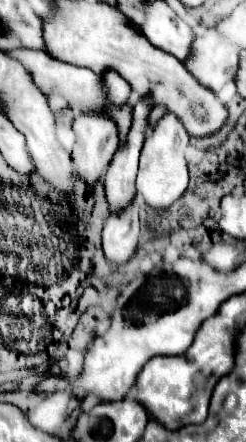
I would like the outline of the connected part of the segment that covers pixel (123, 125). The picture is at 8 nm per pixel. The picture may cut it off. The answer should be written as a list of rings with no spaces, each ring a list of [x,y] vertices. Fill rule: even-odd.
[[[131,105],[121,107],[121,109],[113,107],[113,109],[111,109],[111,117],[113,117],[113,121],[115,121],[117,127],[119,127],[119,139],[121,139],[121,145],[123,145],[123,139],[125,139],[129,127],[131,127]]]

